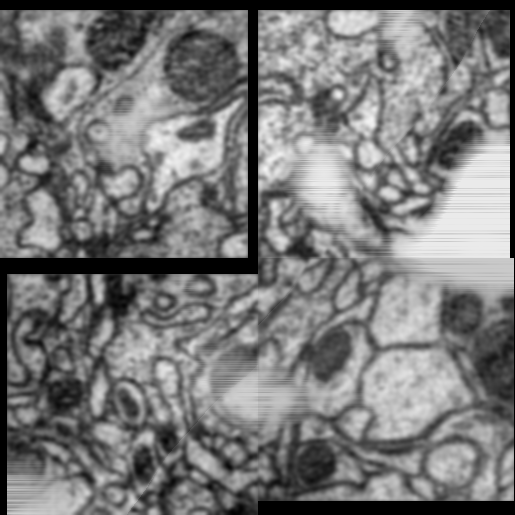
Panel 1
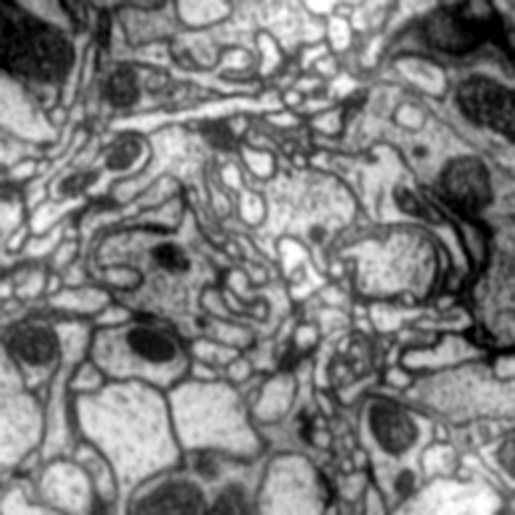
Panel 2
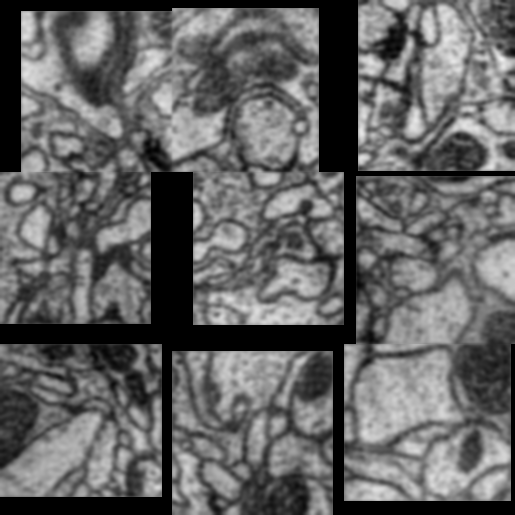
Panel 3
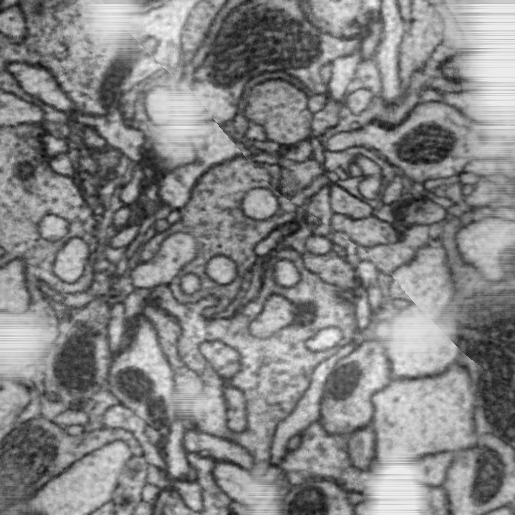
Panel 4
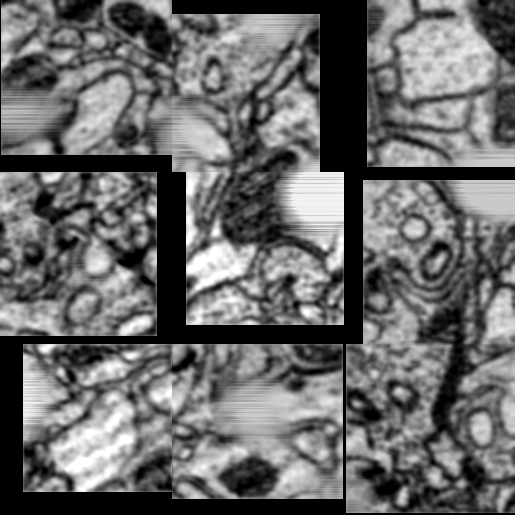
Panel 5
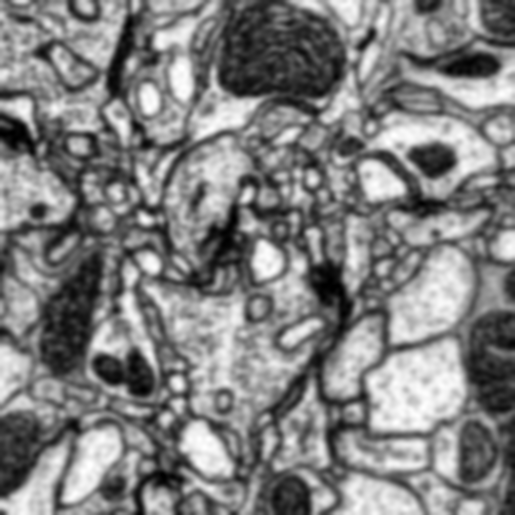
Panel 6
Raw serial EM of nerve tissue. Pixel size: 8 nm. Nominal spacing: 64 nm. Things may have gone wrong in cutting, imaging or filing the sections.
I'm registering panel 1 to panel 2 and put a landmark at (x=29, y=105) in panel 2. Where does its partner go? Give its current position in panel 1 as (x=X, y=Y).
(x=60, y=487)

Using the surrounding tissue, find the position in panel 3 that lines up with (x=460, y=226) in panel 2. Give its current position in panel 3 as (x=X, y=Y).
(x=238, y=61)

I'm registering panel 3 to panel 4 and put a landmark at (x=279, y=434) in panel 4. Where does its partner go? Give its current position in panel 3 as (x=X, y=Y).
(x=255, y=427)

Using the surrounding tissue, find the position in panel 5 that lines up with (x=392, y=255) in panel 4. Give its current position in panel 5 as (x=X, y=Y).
(x=72, y=410)

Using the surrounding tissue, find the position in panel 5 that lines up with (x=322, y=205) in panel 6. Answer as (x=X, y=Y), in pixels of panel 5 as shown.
(x=123, y=190)

